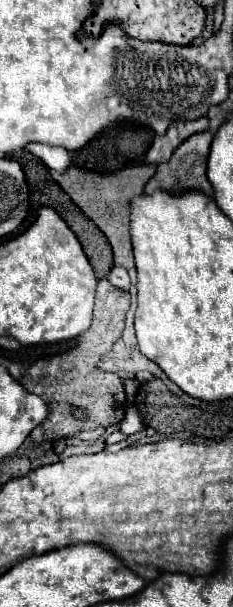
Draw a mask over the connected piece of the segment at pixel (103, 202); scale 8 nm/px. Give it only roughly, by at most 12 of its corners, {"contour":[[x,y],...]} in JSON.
{"contour":[[156,166],[50,176],[106,234],[114,264],[132,268],[128,206]]}

